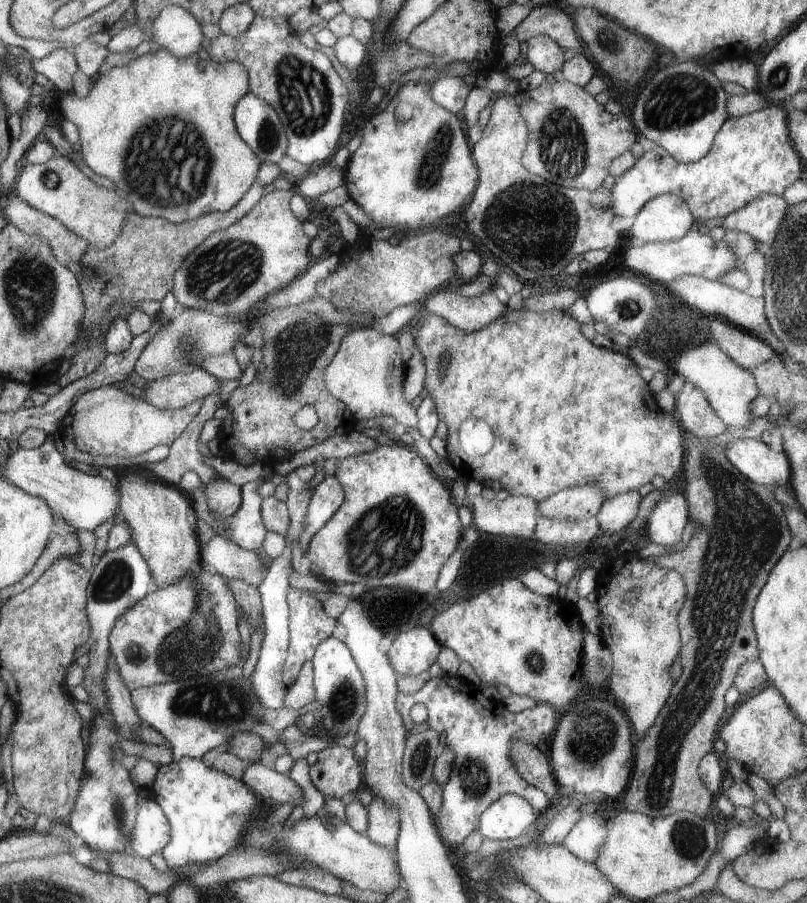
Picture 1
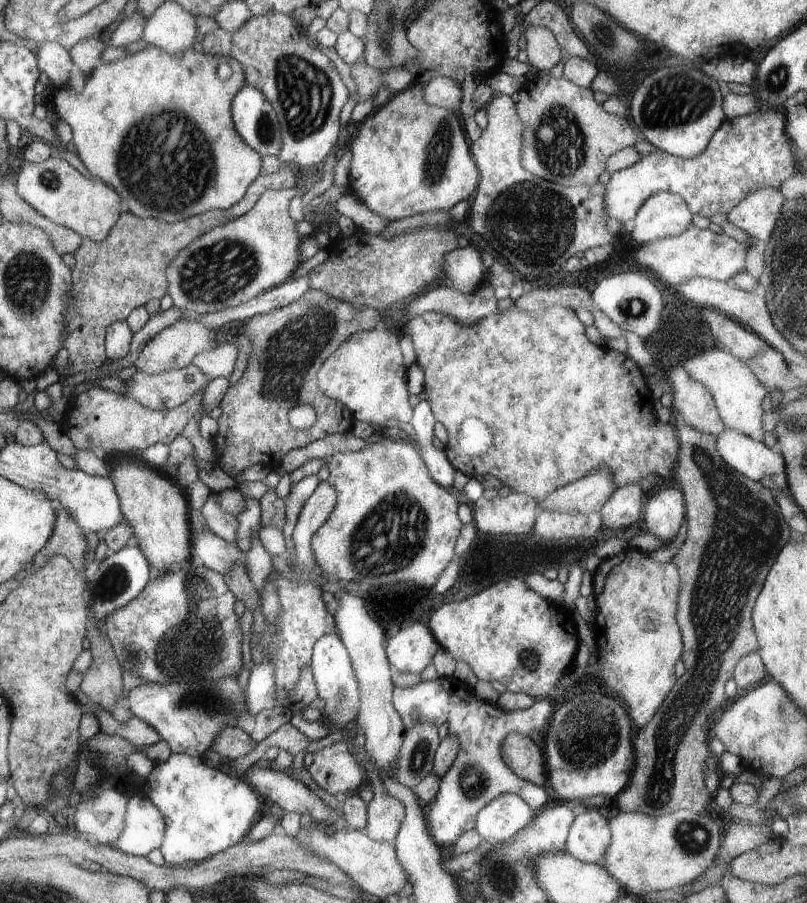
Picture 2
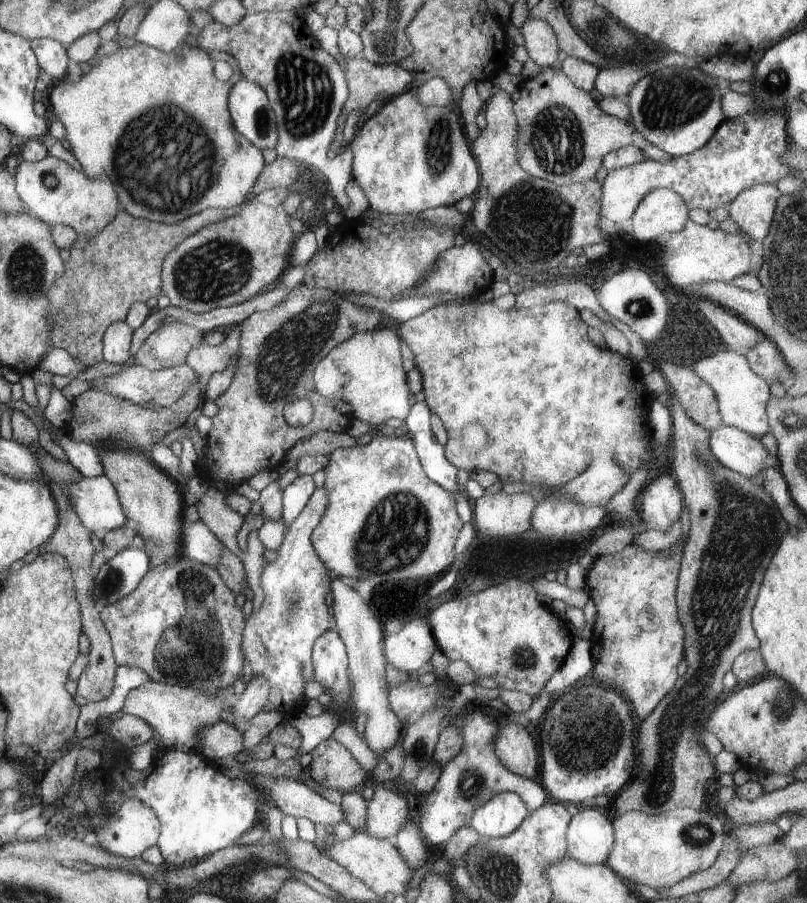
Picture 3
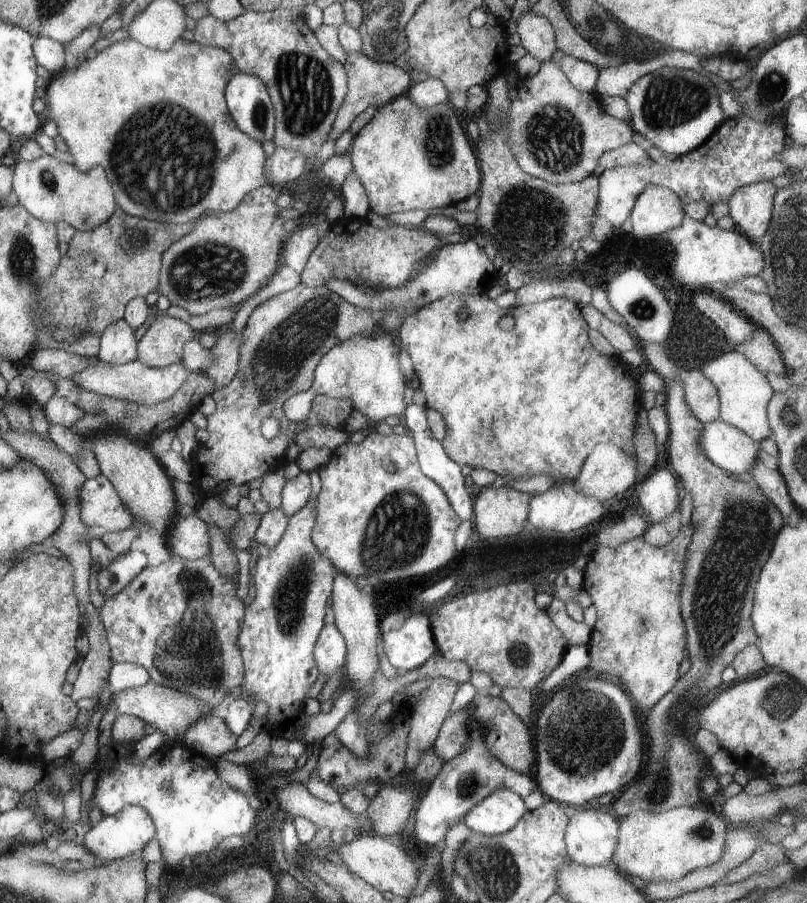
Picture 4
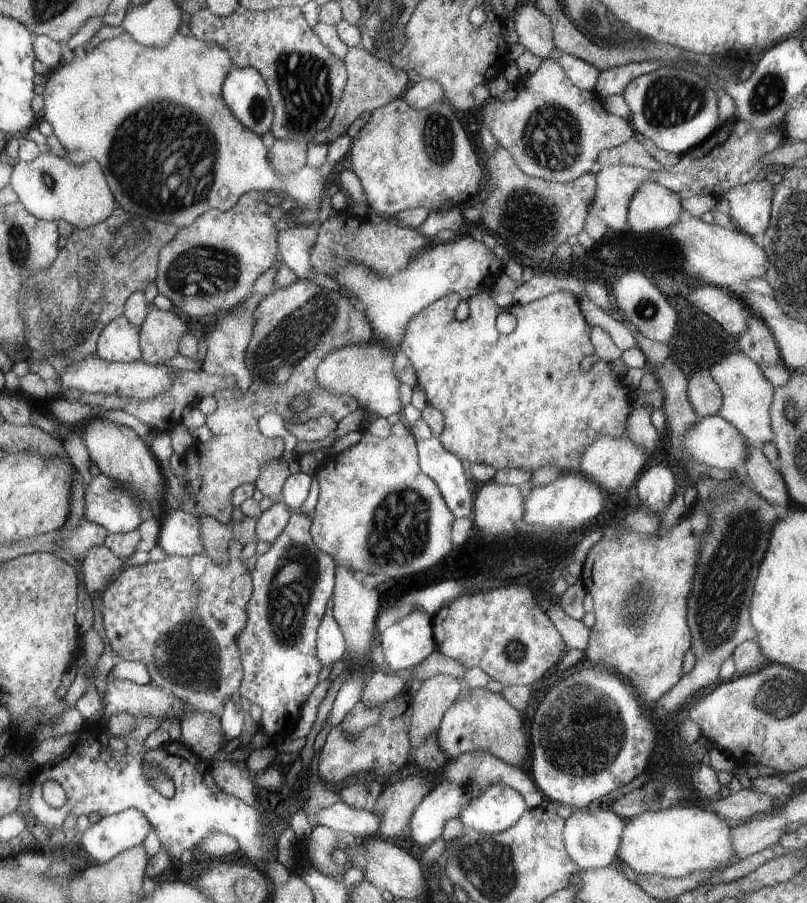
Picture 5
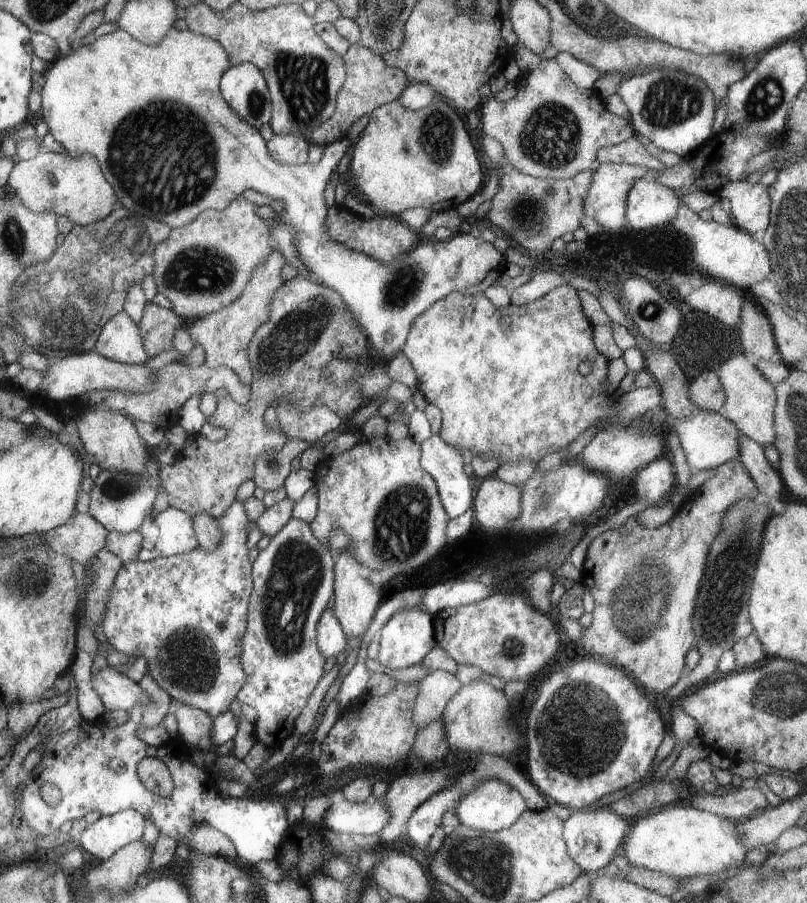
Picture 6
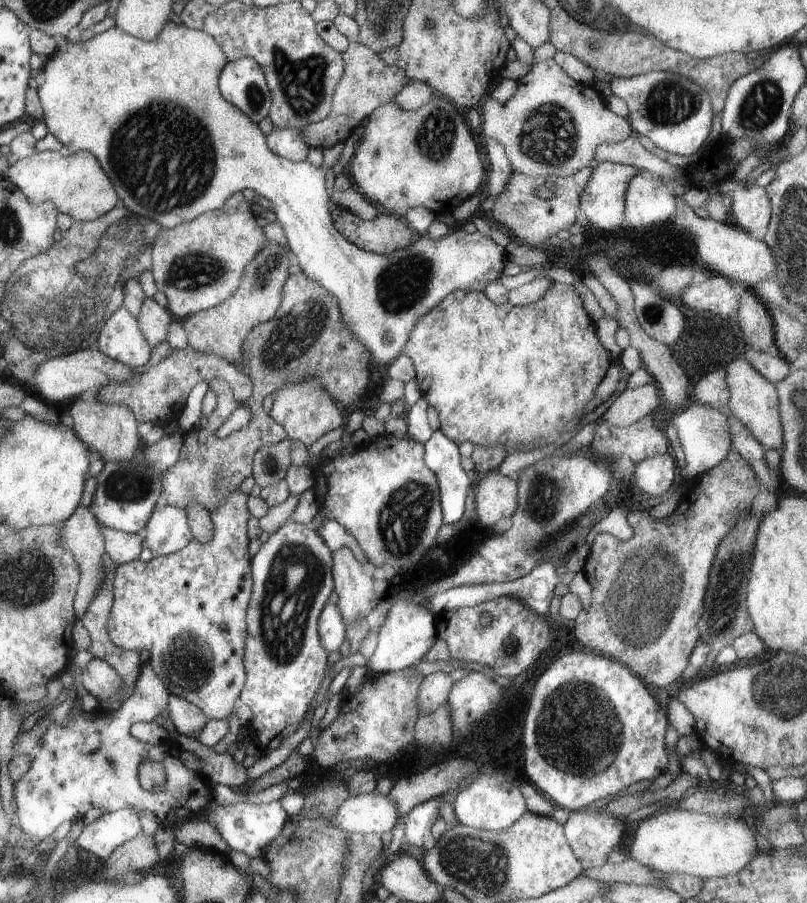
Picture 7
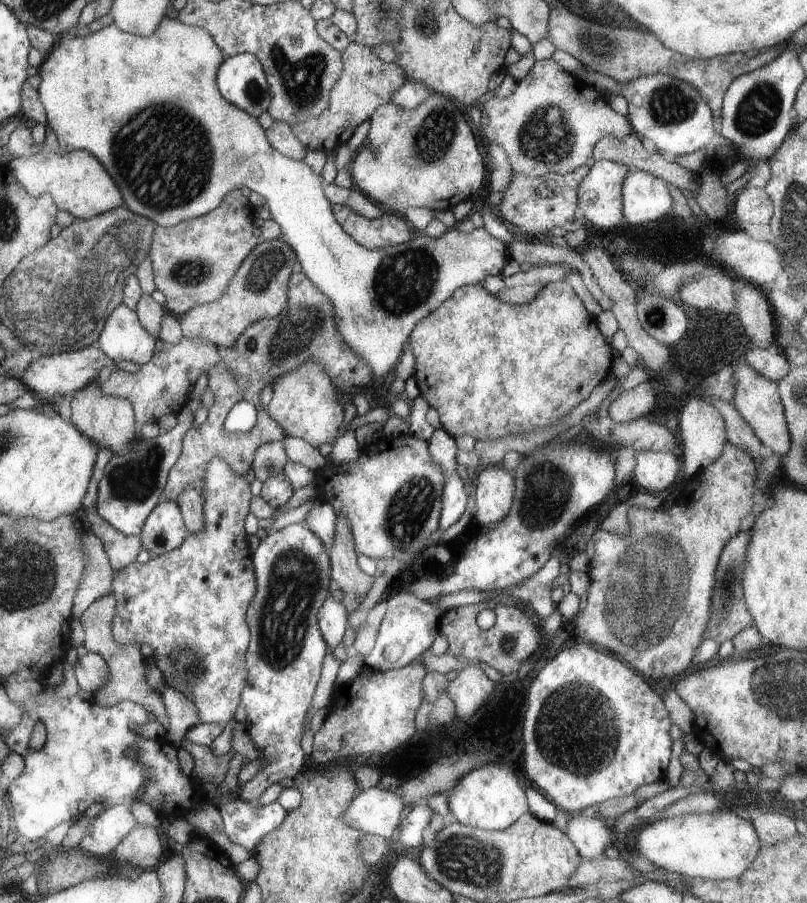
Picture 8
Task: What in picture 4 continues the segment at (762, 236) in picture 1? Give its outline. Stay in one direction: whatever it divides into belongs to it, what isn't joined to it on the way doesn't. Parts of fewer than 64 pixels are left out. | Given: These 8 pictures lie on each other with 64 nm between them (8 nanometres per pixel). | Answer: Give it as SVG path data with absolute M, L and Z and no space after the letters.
M759 182L751 186L743 186L733 192L727 202L727 210L735 228L751 240L759 240L771 222L773 198L777 188L771 182Z

